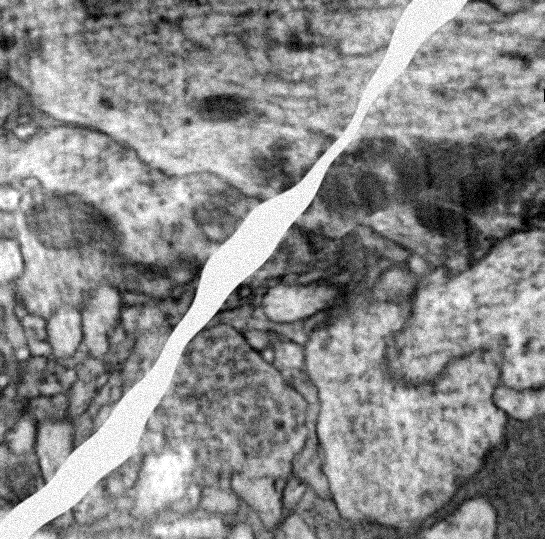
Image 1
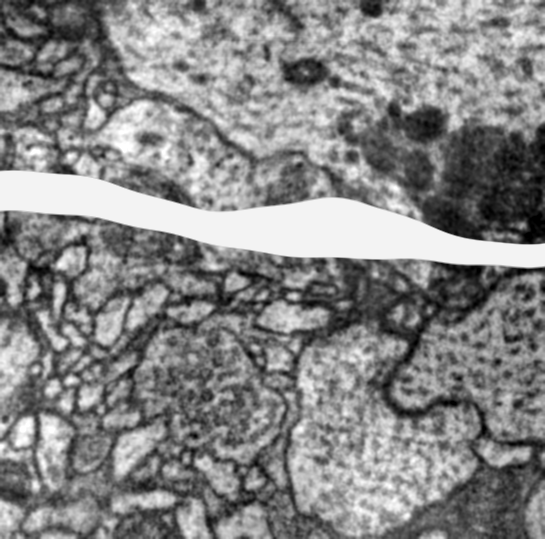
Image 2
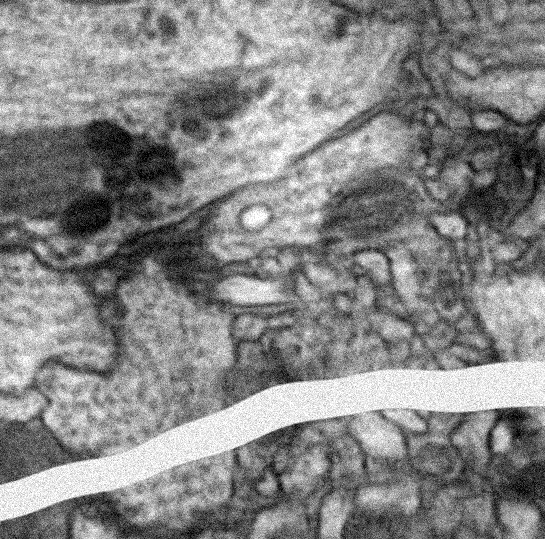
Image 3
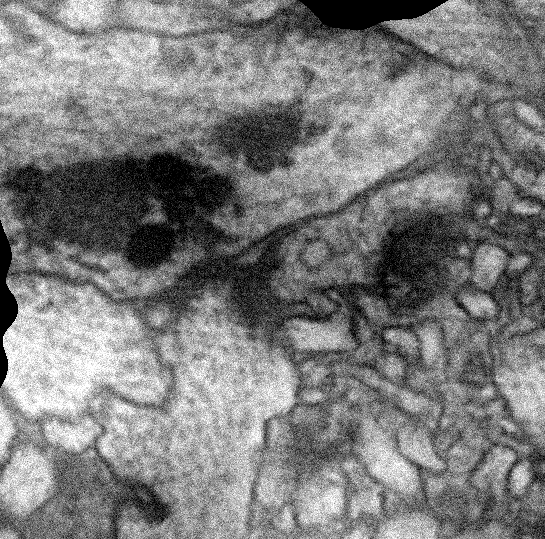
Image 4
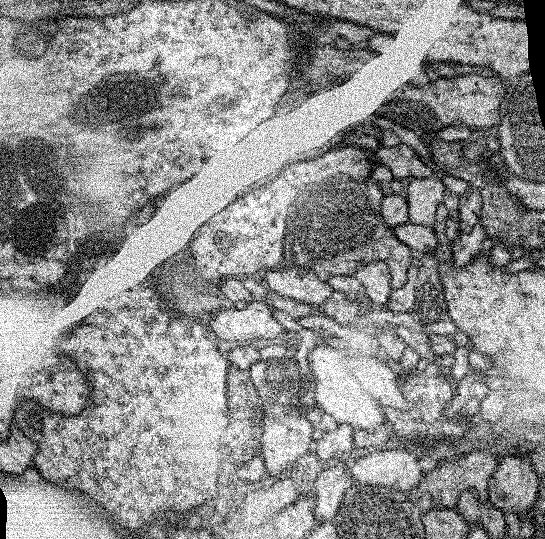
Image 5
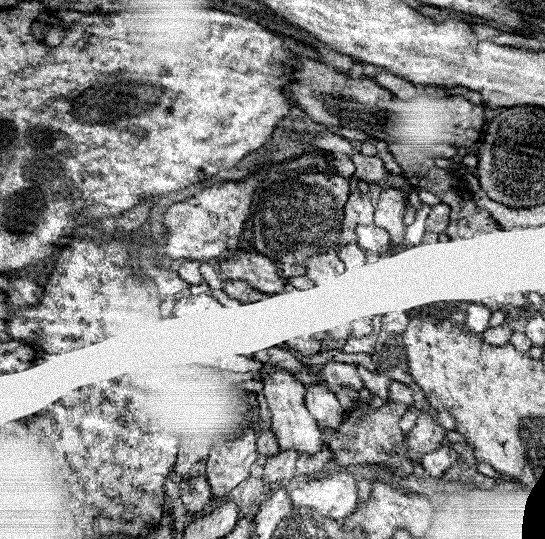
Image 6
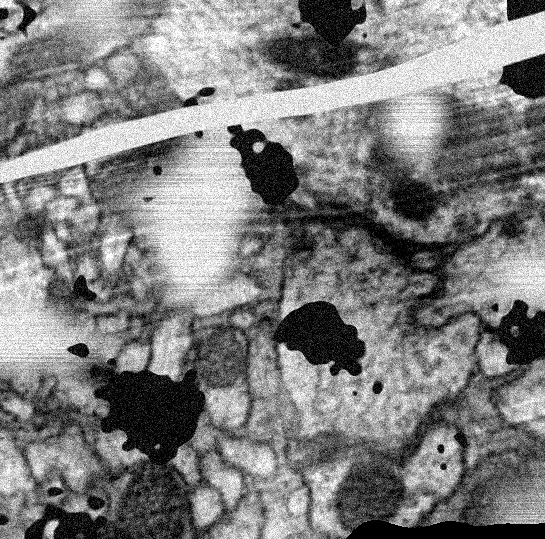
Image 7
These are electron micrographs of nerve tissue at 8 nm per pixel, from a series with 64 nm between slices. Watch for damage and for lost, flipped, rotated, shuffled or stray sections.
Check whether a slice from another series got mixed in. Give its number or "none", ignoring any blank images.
none

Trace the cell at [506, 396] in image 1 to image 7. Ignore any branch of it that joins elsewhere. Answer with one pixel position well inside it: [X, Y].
[497, 358]

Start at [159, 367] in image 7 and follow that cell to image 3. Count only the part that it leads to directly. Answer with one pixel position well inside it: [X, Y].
[378, 437]

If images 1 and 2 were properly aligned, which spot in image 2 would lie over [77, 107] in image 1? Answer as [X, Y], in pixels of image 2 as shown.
[157, 75]

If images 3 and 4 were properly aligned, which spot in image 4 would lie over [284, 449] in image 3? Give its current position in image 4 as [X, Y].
[303, 487]

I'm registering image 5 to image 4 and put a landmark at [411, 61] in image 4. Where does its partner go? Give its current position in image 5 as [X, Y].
[263, 9]

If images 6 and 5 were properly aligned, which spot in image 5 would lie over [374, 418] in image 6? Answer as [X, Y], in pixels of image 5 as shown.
[426, 375]

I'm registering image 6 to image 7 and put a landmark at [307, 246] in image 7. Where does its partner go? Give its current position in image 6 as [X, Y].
[134, 264]

